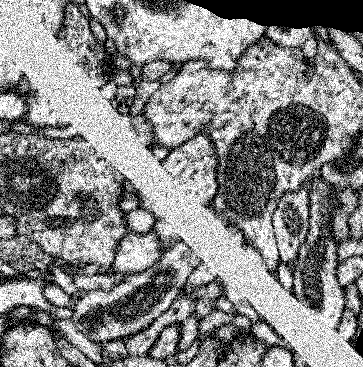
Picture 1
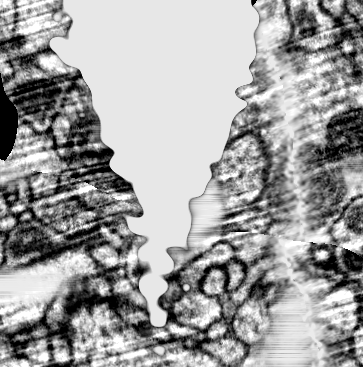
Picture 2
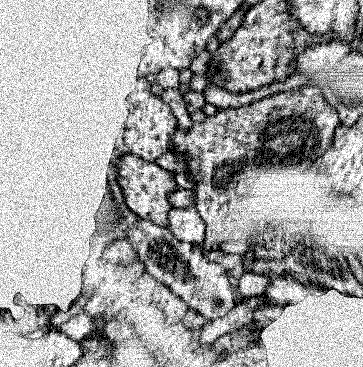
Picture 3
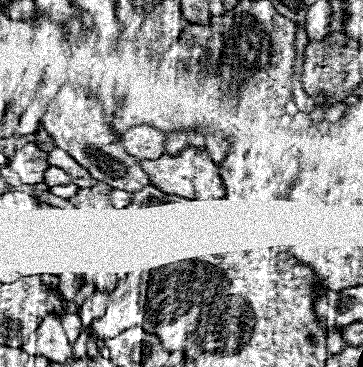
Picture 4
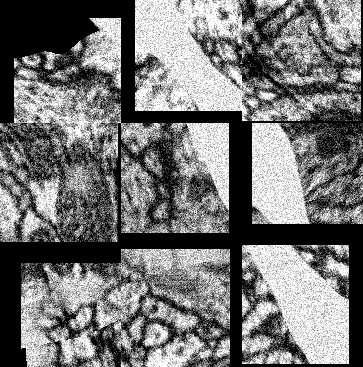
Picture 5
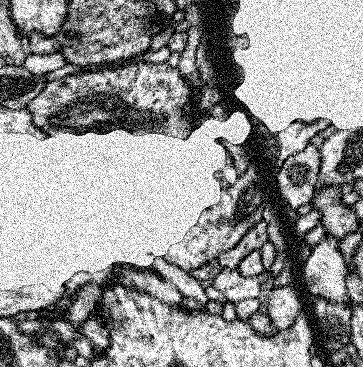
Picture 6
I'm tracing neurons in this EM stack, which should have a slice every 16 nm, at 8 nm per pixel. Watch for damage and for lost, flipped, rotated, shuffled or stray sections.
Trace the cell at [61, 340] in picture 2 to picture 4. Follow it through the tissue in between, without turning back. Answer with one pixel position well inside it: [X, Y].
[23, 8]

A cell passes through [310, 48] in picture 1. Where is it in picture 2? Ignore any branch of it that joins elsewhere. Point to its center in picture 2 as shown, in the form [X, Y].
[314, 29]

